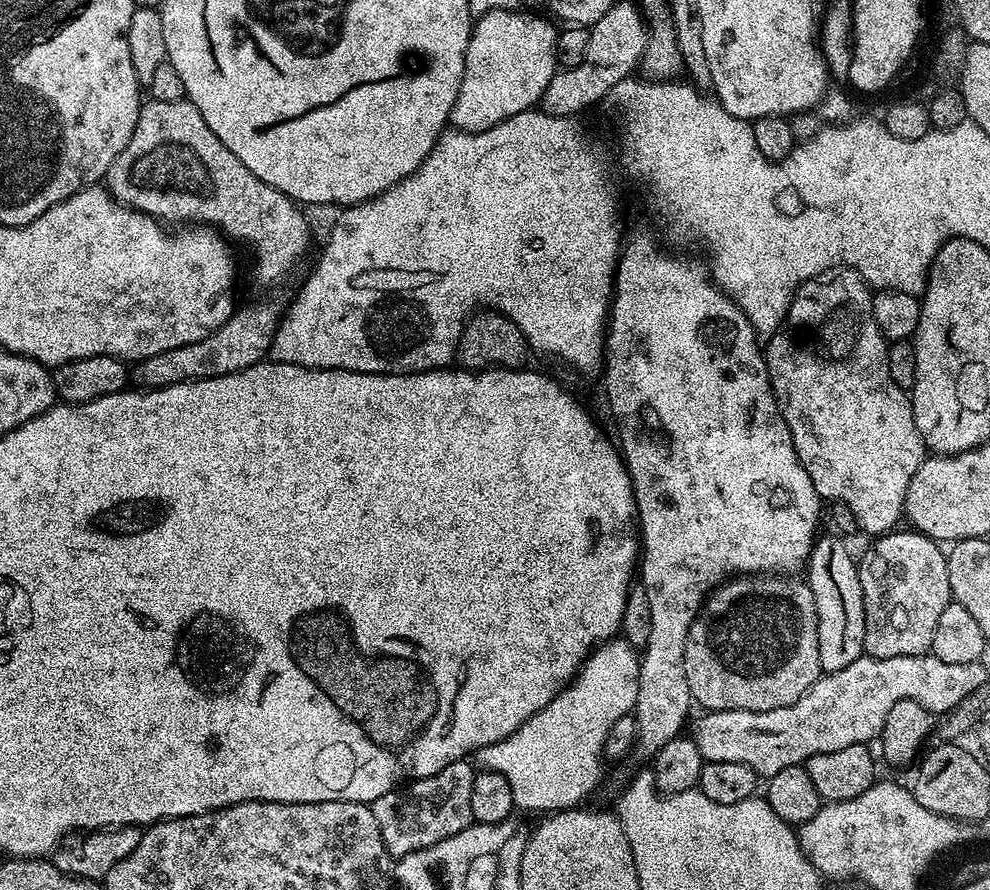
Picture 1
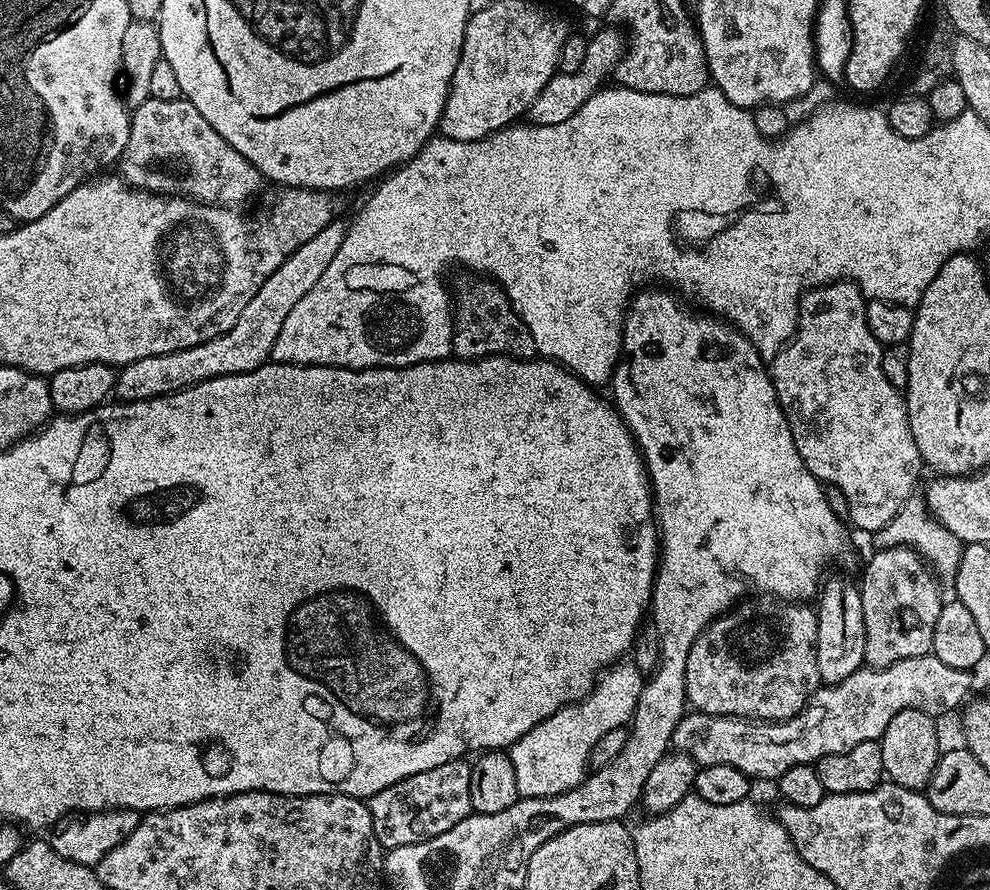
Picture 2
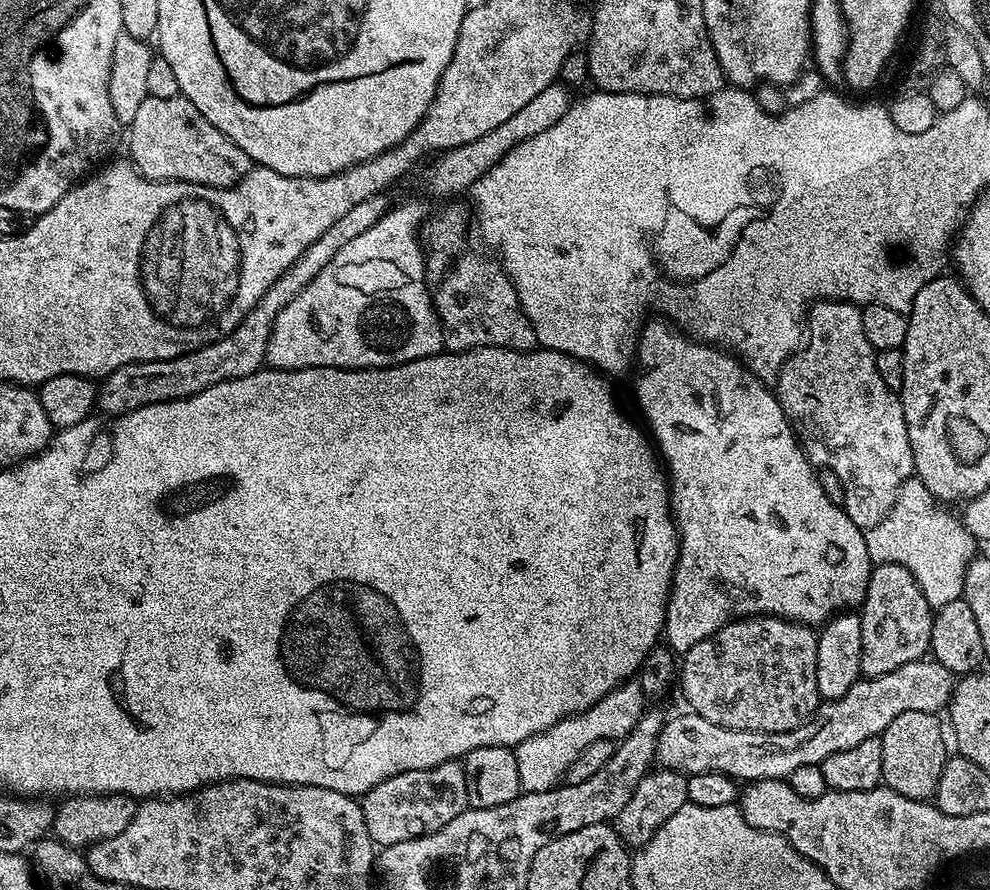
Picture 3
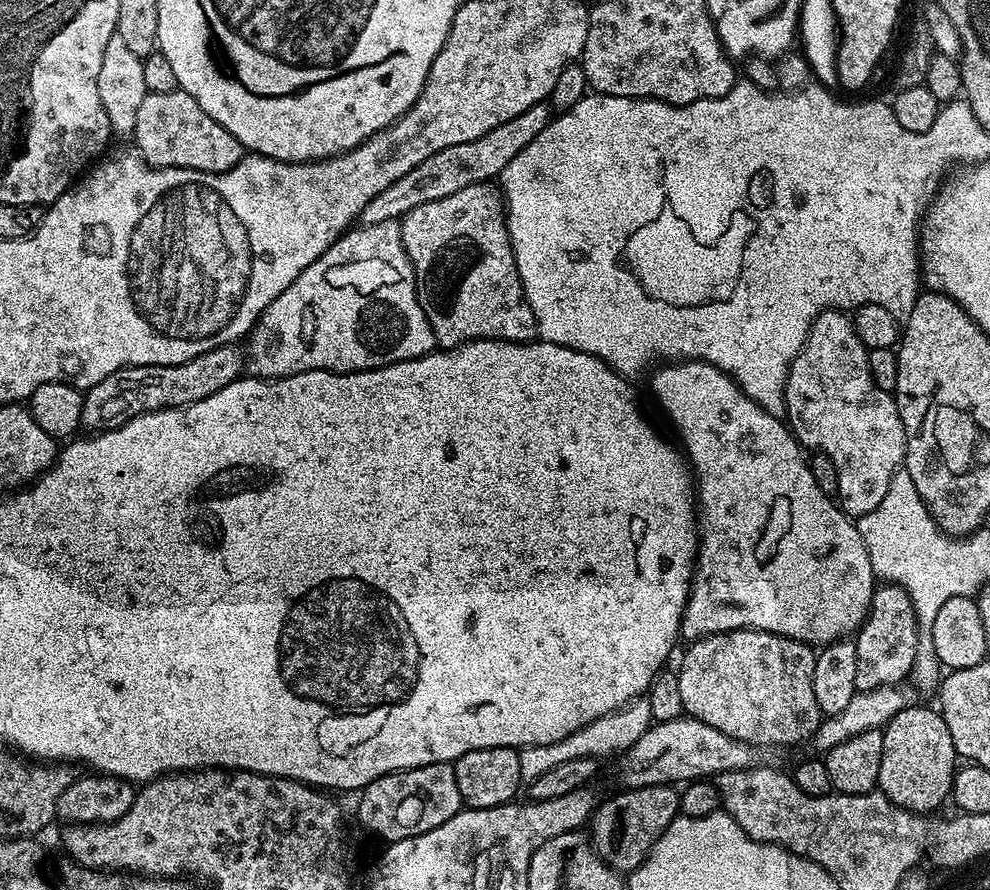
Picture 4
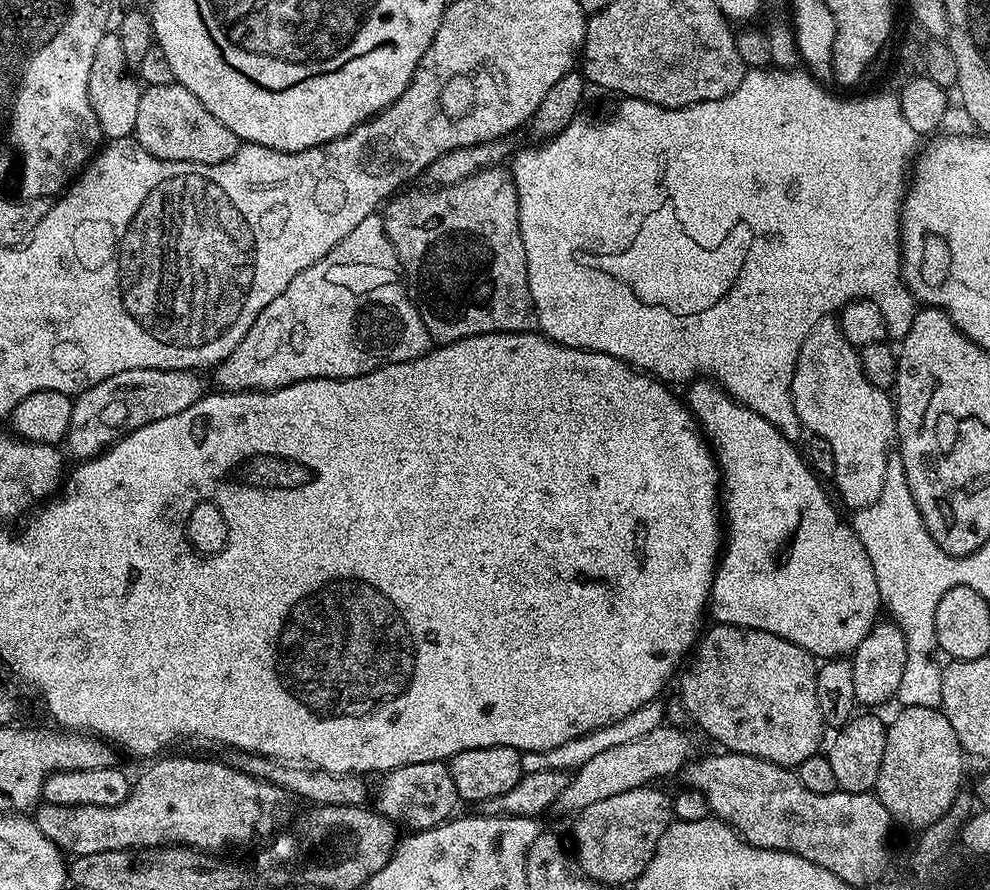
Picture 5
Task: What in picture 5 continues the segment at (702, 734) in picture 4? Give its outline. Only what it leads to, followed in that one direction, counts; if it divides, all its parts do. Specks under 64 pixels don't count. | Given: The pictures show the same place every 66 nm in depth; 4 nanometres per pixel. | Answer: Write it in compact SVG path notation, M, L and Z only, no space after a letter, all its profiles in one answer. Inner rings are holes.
M668 727L655 728L650 730L650 734L642 734L638 739L626 742L622 746L610 746L610 750L602 750L602 754L594 754L590 762L575 769L566 790L562 790L554 805L555 811L578 814L586 810L586 806L594 806L594 802L614 798L614 794L626 794L626 790L664 782L660 780L674 775L676 771L677 775L693 759L692 740L686 733Z

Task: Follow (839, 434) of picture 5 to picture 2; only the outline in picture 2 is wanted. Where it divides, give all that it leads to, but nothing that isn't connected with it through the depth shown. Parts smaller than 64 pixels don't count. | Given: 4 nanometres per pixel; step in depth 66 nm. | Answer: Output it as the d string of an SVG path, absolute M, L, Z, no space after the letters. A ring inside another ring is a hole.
M836 280L832 284L823 284L821 288L809 288L807 292L804 293L800 298L800 315L798 317L798 327L791 340L787 341L775 353L776 361L773 362L772 368L770 367L770 375L772 378L772 385L776 388L776 397L780 399L780 409L784 412L784 417L788 419L788 425L790 426L790 434L794 438L794 446L798 450L798 454L802 458L802 462L806 466L806 470L810 470L810 474L814 474L814 478L819 480L821 484L825 486L831 486L837 488L838 491L844 495L844 500L848 503L848 516L847 519L850 521L852 519L852 524L856 528L861 528L862 531L868 532L868 534L875 534L878 530L882 530L882 526L886 526L890 522L890 518L894 518L894 514L898 514L898 510L902 510L904 503L910 499L913 499L914 493L912 492L916 488L916 483L920 480L920 468L922 469L922 461L920 458L920 451L918 446L914 442L914 434L910 434L910 422L908 421L908 408L904 405L904 397L902 395L901 389L890 386L889 380L886 379L886 374L882 374L882 354L884 353L884 348L879 342L874 338L874 334L870 334L870 326L866 322L866 297L863 292L861 292L860 287L857 286L851 280Z

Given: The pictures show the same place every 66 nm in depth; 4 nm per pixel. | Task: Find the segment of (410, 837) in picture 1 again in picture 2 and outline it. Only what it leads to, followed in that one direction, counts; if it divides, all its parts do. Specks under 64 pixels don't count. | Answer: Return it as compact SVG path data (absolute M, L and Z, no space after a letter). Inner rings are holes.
M464 758L442 762L442 766L434 766L434 770L422 770L422 774L414 774L367 797L372 829L380 847L387 850L438 838L438 834L446 834L450 826L458 826L462 818L473 815L470 802L471 769L471 763Z

